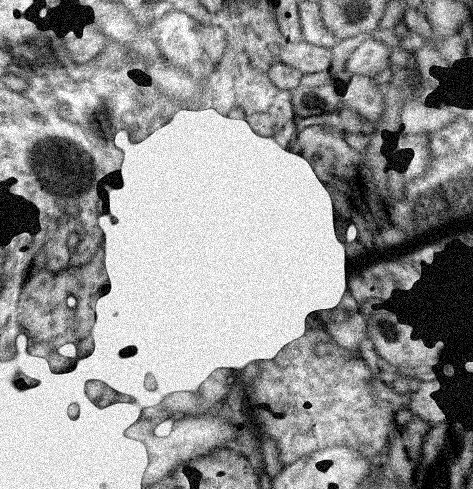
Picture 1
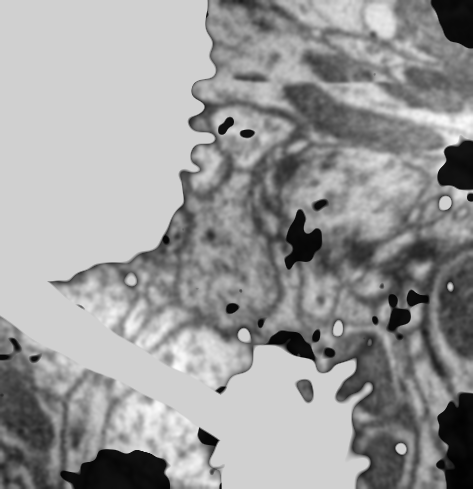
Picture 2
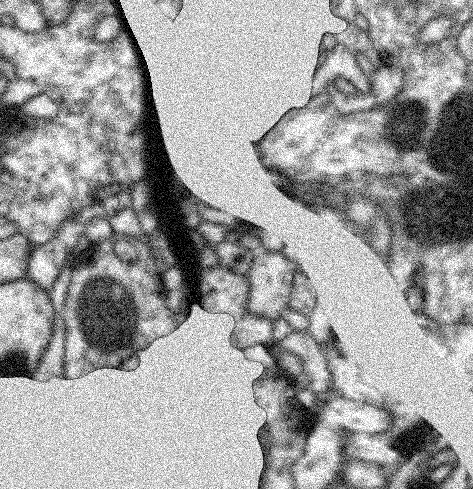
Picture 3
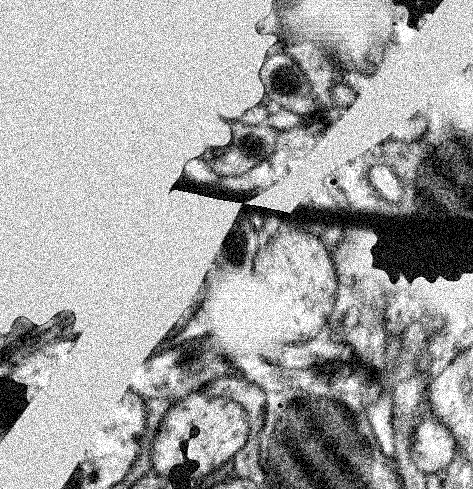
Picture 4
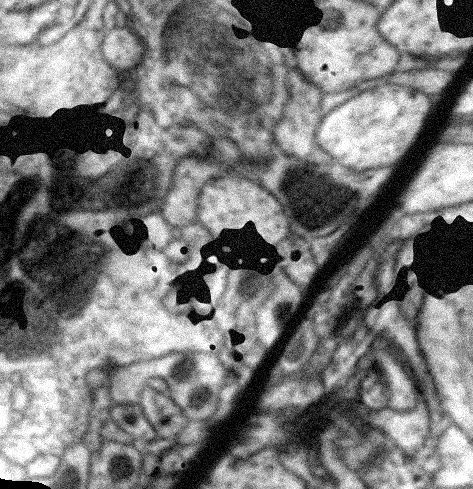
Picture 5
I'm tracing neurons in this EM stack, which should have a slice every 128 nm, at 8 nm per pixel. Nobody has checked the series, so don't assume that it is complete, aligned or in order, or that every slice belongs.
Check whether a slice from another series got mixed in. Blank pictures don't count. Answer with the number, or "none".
2

